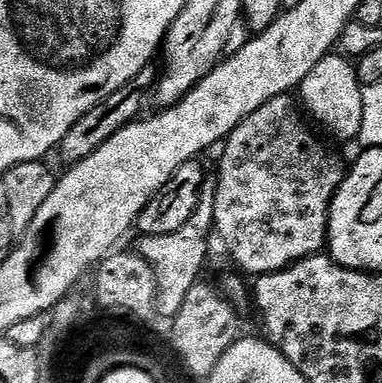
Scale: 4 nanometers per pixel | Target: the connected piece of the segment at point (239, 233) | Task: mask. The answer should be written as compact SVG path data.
M279 94L277 98L271 98L262 108L258 108L254 113L247 114L239 124L232 129L224 142L224 154L218 160L218 188L216 189L216 199L214 200L214 230L226 240L228 258L236 261L245 275L259 276L262 274L272 274L275 270L284 270L285 267L292 265L293 262L300 262L303 258L308 258L311 254L321 253L325 249L328 241L328 213L332 197L336 194L337 187L344 180L346 173L345 163L340 163L326 147L320 143L320 138L300 119L302 115L301 107L295 97L288 94Z

